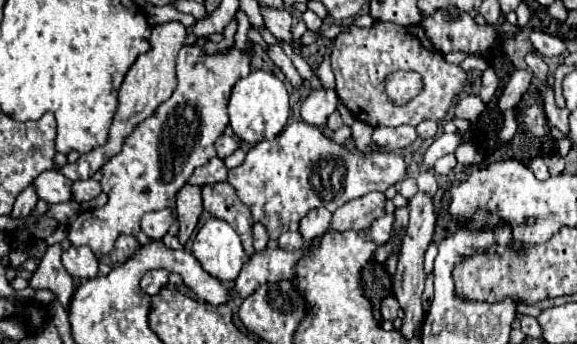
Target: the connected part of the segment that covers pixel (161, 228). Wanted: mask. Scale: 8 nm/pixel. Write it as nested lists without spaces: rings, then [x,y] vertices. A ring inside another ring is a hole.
[[[161,209],[161,211],[147,213],[147,215],[143,215],[143,219],[141,219],[141,231],[143,231],[147,237],[159,241],[159,239],[163,239],[163,235],[169,231],[173,219],[175,219],[175,217],[173,217],[173,211],[171,211],[171,209]]]

